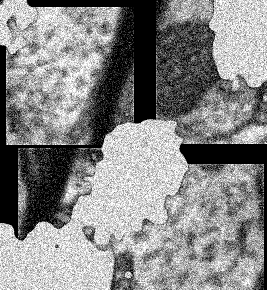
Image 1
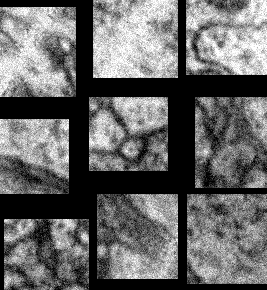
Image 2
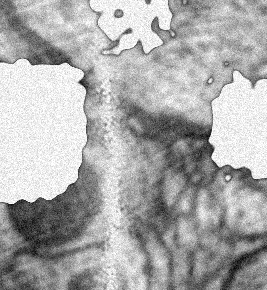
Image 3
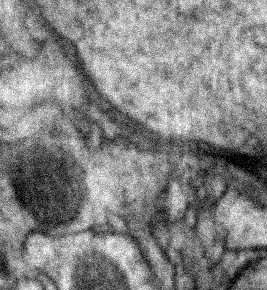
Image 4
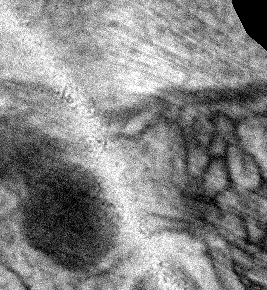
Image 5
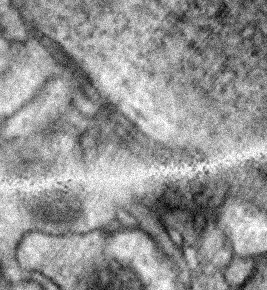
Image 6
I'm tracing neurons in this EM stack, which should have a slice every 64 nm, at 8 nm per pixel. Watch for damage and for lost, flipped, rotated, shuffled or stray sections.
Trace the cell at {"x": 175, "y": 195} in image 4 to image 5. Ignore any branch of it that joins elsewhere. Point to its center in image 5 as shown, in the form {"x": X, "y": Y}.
{"x": 199, "y": 158}

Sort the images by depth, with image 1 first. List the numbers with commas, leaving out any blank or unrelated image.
1, 5, 3, 4, 6, 2

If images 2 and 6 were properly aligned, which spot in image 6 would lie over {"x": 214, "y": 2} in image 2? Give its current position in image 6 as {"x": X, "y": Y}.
{"x": 37, "y": 207}

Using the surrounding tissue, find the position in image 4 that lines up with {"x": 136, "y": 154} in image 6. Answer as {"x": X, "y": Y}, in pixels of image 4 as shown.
{"x": 144, "y": 150}

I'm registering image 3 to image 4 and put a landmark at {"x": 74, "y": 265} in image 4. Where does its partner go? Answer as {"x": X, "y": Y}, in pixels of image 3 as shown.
{"x": 74, "y": 284}

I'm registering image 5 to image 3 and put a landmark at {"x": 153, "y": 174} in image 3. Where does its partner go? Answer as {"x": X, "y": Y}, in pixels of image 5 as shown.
{"x": 158, "y": 169}

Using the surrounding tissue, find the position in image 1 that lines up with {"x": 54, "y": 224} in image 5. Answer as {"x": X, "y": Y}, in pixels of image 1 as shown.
{"x": 173, "y": 78}

